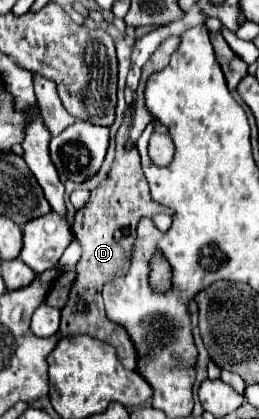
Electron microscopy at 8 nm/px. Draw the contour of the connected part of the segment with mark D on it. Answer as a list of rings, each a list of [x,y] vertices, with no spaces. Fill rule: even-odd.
[[[168,37],[156,53],[148,59],[148,63],[142,67],[142,77],[140,85],[136,89],[136,105],[130,107],[124,113],[124,121],[116,133],[116,157],[112,163],[112,169],[108,173],[108,181],[100,183],[96,189],[90,191],[90,199],[84,203],[82,209],[76,211],[74,223],[72,223],[72,233],[76,241],[82,245],[82,257],[76,265],[76,281],[72,285],[70,297],[66,307],[62,309],[62,325],[60,333],[62,337],[70,335],[90,335],[96,337],[116,349],[116,355],[120,363],[126,369],[134,369],[136,355],[134,355],[134,345],[130,337],[126,335],[124,327],[118,327],[116,323],[110,323],[104,313],[104,303],[102,303],[102,287],[110,279],[122,275],[128,267],[130,261],[130,251],[132,243],[136,237],[136,225],[142,217],[152,217],[154,215],[154,199],[150,197],[150,189],[146,183],[146,177],[140,167],[140,155],[136,149],[136,141],[142,135],[144,127],[148,125],[148,113],[144,107],[144,83],[146,79],[156,71],[164,69],[170,63],[172,53],[178,49],[180,39],[178,37]],[[126,141],[132,141],[132,147],[126,147]]]

